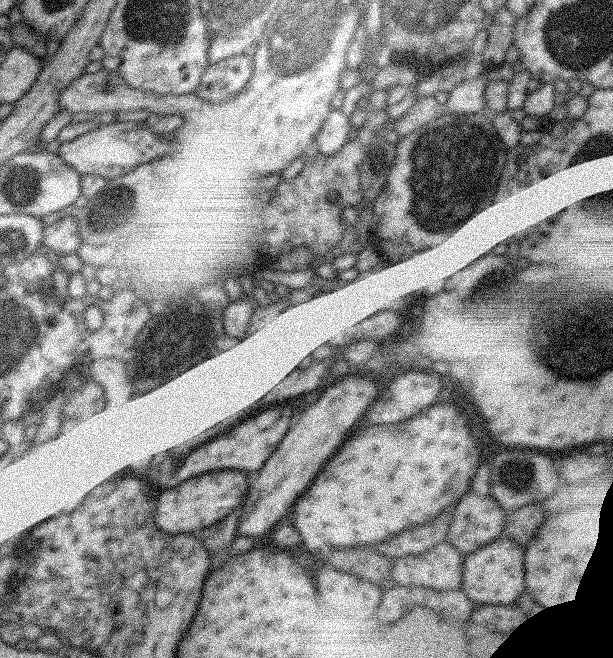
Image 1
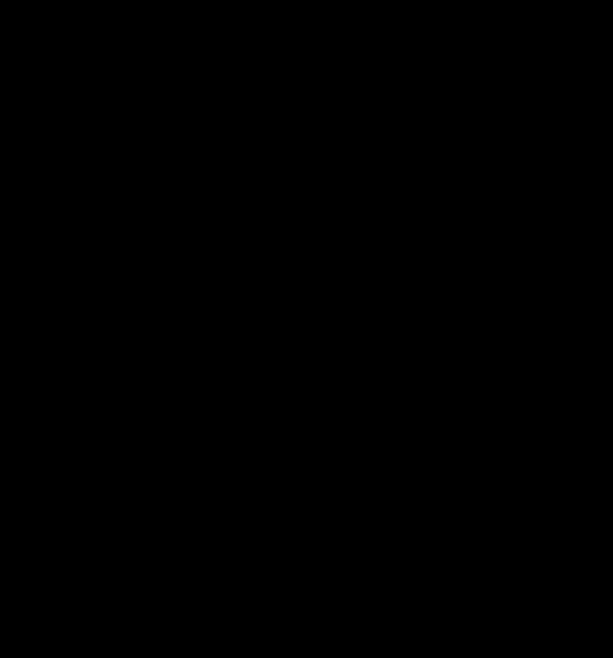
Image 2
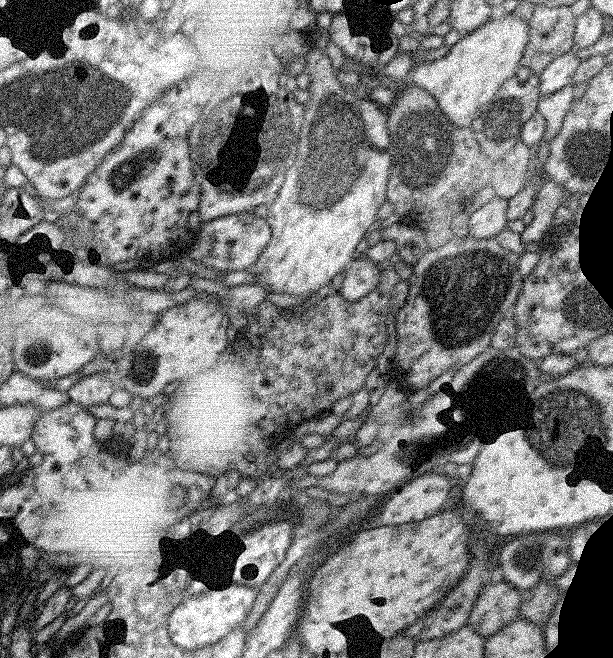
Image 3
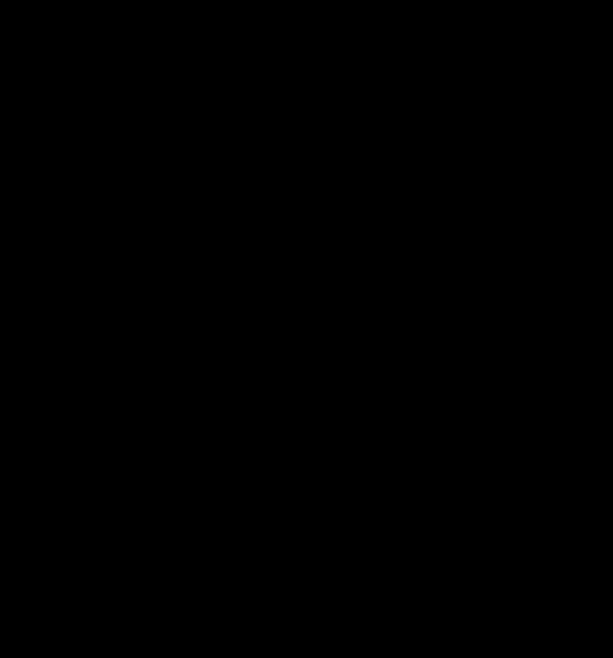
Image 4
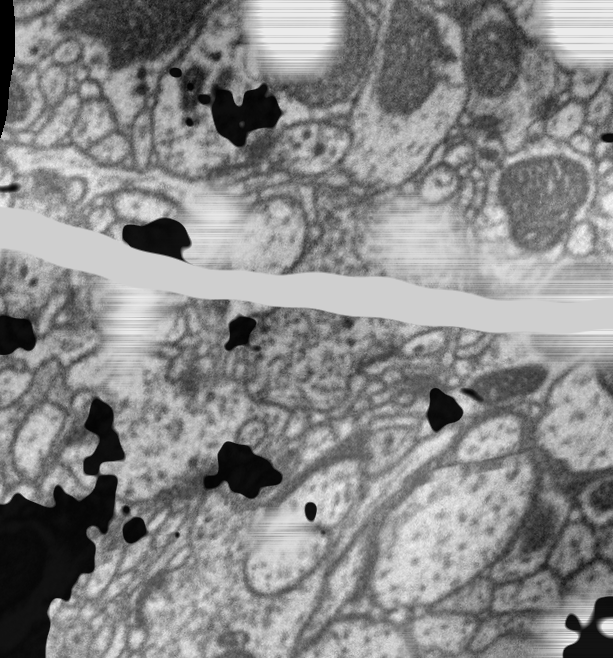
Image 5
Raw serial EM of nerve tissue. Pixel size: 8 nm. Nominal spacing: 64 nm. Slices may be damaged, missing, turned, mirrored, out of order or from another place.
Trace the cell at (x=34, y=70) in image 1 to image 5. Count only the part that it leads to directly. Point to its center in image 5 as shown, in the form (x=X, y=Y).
(x=93, y=123)

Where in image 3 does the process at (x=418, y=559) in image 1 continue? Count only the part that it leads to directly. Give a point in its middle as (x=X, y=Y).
(x=461, y=650)

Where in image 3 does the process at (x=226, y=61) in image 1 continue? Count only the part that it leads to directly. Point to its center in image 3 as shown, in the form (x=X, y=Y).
(x=231, y=244)

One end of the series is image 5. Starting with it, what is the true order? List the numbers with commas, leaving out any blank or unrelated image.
5, 3, 1

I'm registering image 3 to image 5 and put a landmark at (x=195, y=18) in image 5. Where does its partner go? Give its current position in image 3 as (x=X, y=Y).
(x=119, y=115)

